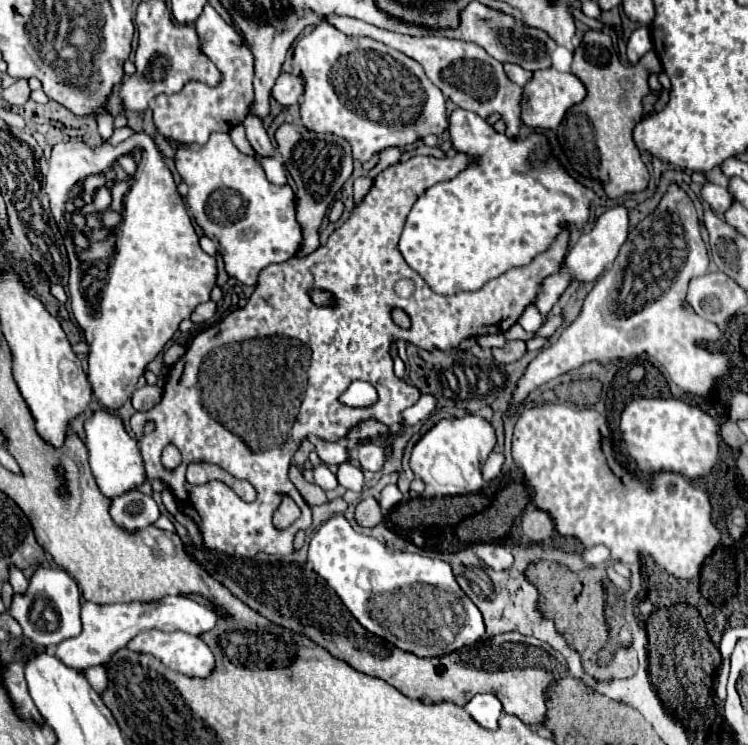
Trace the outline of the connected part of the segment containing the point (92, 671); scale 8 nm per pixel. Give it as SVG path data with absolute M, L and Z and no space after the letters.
M88 667L82 671L86 675L86 679L90 681L90 685L102 693L106 689L106 669L104 667Z

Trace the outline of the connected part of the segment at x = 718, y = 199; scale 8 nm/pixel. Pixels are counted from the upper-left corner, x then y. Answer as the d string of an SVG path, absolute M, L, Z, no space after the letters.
M706 181L706 183L702 185L700 195L702 195L702 199L704 199L718 215L722 215L722 213L730 207L730 203L732 203L732 197L730 197L728 189L724 189L724 187L716 185L716 183L710 183L710 181Z

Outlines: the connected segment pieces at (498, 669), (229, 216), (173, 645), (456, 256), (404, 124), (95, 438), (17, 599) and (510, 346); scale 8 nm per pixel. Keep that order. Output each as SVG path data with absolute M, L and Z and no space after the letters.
M194 549L192 557L202 567L206 567L208 573L216 575L240 601L244 601L248 607L252 607L272 623L306 635L308 639L324 647L330 655L336 655L336 659L344 659L360 673L384 679L388 685L396 687L410 699L428 705L456 703L464 707L464 703L468 703L468 699L472 699L472 695L476 693L494 693L502 701L506 713L516 715L526 725L544 729L552 685L560 679L560 675L552 671L560 669L558 661L562 655L536 637L526 637L522 633L504 633L488 641L478 641L472 647L458 649L444 657L420 659L412 653L402 653L388 641L368 633L352 617L352 613L344 607L344 603L328 587L328 583L306 567L304 551L284 557L258 553L250 559L240 559L212 553L208 549Z
M212 133L204 145L176 143L174 163L182 181L190 187L186 203L196 223L216 243L230 277L244 285L256 285L258 273L266 265L296 255L302 243L302 227L296 221L292 187L270 183L256 159L238 151L228 133Z
M146 631L136 635L126 647L132 651L146 651L184 675L206 677L214 667L214 655L208 645L200 637L182 631Z
M456 109L452 115L450 115L450 139L452 139L452 145L458 153L464 153L468 159L470 159L470 165L466 165L464 171L460 171L460 175L456 175L454 179L448 179L448 181L442 181L442 183L436 183L432 185L424 195L418 197L418 201L414 203L408 219L406 219L406 227L404 227L404 233L400 237L400 253L404 255L406 263L428 283L428 287L440 295L456 295L460 291L478 291L480 287L484 287L484 283L488 283L490 279L494 277L500 277L502 273L506 273L508 269L512 267L520 267L520 265L528 265L538 253L546 251L556 235L560 235L562 231L562 223L566 227L576 227L576 229L582 229L588 225L590 221L590 205L596 197L596 193L590 189L590 187L584 187L582 183L578 183L564 167L562 163L556 159L544 131L530 131L526 137L516 137L516 139L510 139L506 137L504 133L498 133L492 125L488 125L486 119L482 119L480 115L472 113L472 111L466 111L466 109Z
M318 23L312 33L298 39L294 47L294 63L304 79L304 103L300 103L300 117L304 127L316 133L332 133L344 137L352 147L352 157L368 161L374 153L388 147L404 147L422 139L428 133L440 135L446 127L446 99L442 91L426 77L422 65L400 51L380 53L372 39L348 37L330 23Z
M100 409L84 423L84 429L86 429L86 447L88 447L88 455L90 455L90 469L94 473L94 479L98 483L100 491L108 499L126 495L128 491L138 489L146 481L144 461L142 461L138 443L136 443L136 439L132 439L126 433L126 429L118 417Z
M38 565L28 581L26 593L14 593L8 613L20 623L24 637L46 649L54 649L60 641L80 635L80 591L76 581L62 569Z
M508 341L502 349L492 349L496 361L500 361L504 365L518 361L526 351L528 349L526 349L526 343L524 341Z

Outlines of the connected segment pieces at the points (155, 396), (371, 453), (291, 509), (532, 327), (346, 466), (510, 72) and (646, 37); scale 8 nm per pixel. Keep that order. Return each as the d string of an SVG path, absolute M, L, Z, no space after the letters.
M144 385L132 393L132 405L136 411L146 411L146 409L152 409L160 401L160 397L162 397L160 387Z
M364 443L358 447L358 461L360 461L362 469L368 469L374 473L374 471L382 469L382 465L384 465L384 451L380 445Z
M288 497L282 501L284 505L278 507L273 515L273 524L277 529L286 529L290 527L298 517L300 517L300 509L294 505L294 501L290 501Z
M530 305L530 307L522 313L522 317L518 319L518 323L524 327L524 331L528 331L528 333L536 333L536 331L542 327L544 317L540 315L540 311L538 311L536 305Z
M344 461L344 463L338 465L336 479L338 479L338 483L340 483L344 489L352 489L352 491L360 491L360 489L362 489L362 483L364 483L362 469L354 467L350 461Z
M506 63L504 65L504 71L506 71L508 79L512 79L516 85L526 85L528 79L532 79L532 73L530 71L526 71L526 69L522 69L522 67L514 65L514 63Z
M638 27L636 31L632 31L632 35L626 43L626 49L628 49L626 55L628 55L630 63L636 63L642 55L646 55L652 49L652 37L650 37L648 27Z

